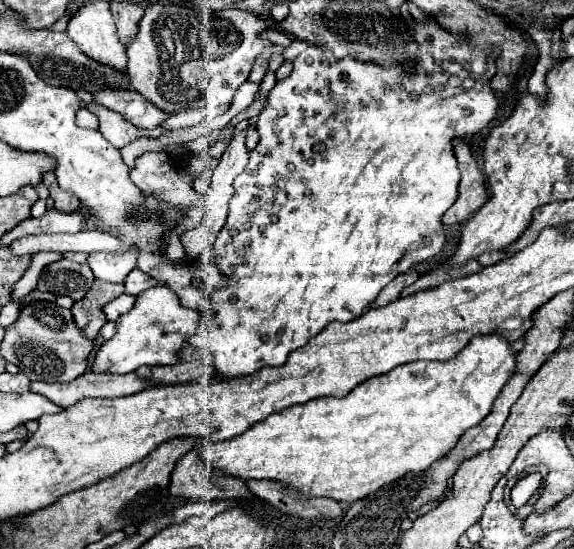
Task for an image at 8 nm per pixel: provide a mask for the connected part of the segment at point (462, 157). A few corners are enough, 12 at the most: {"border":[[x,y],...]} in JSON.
{"border":[[454,139],[462,179],[444,225],[466,221],[488,199],[470,145]]}

